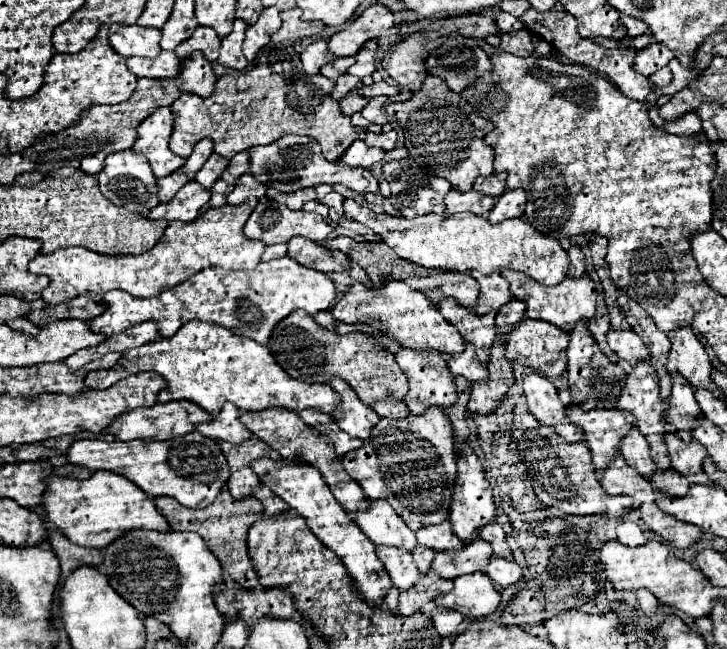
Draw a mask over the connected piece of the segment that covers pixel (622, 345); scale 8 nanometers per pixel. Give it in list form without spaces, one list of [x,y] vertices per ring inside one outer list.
[[[609,330],[607,334],[607,342],[609,342],[609,348],[623,360],[627,360],[631,366],[637,364],[637,360],[651,360],[649,356],[649,348],[643,344],[643,340],[633,332],[615,332],[615,330]]]

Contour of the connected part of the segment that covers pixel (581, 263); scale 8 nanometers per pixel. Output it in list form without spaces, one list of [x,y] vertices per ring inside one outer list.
[[[573,246],[573,248],[569,248],[567,254],[569,254],[569,260],[571,260],[571,264],[569,264],[569,276],[571,278],[585,276],[585,256],[583,256],[581,248]]]

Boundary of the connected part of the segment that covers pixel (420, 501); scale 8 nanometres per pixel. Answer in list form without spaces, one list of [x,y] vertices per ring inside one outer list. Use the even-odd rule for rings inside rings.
[[[429,408],[421,416],[409,414],[399,420],[381,418],[371,434],[371,440],[341,460],[365,496],[369,500],[387,500],[413,532],[429,524],[445,522],[453,500],[451,486],[457,480],[455,436],[447,414],[441,408]]]

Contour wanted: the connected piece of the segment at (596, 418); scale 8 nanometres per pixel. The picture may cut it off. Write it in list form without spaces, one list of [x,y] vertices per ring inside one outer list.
[[[581,406],[567,408],[569,420],[585,432],[585,442],[593,454],[595,470],[603,472],[615,460],[621,440],[635,428],[635,418],[623,410],[583,410]]]

